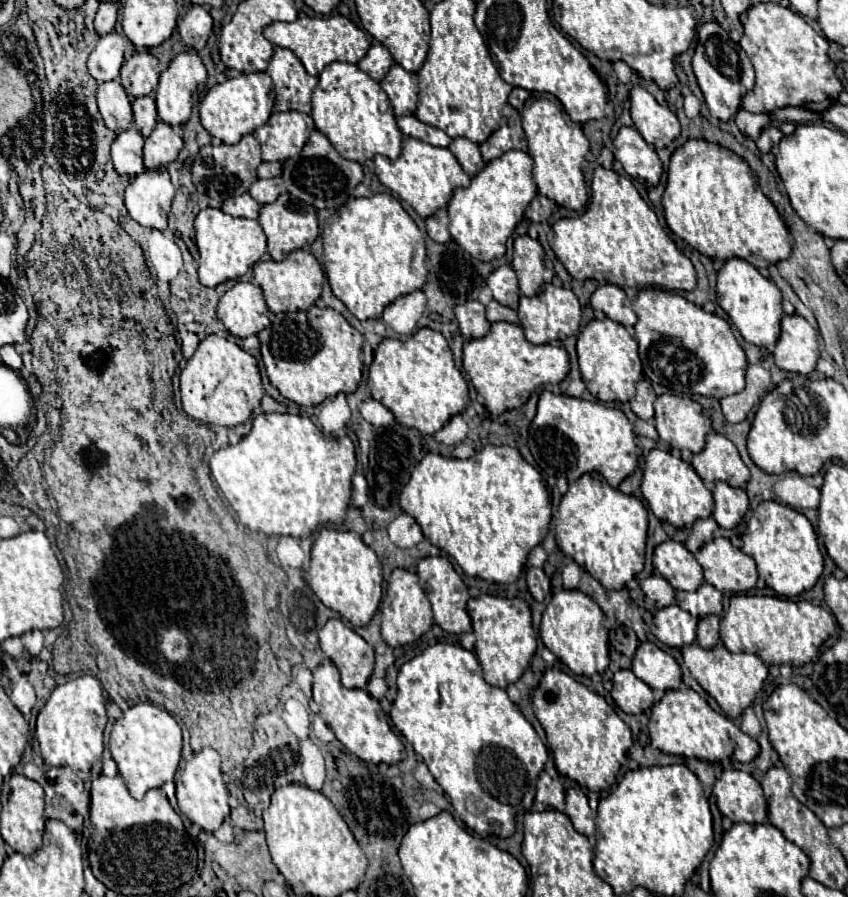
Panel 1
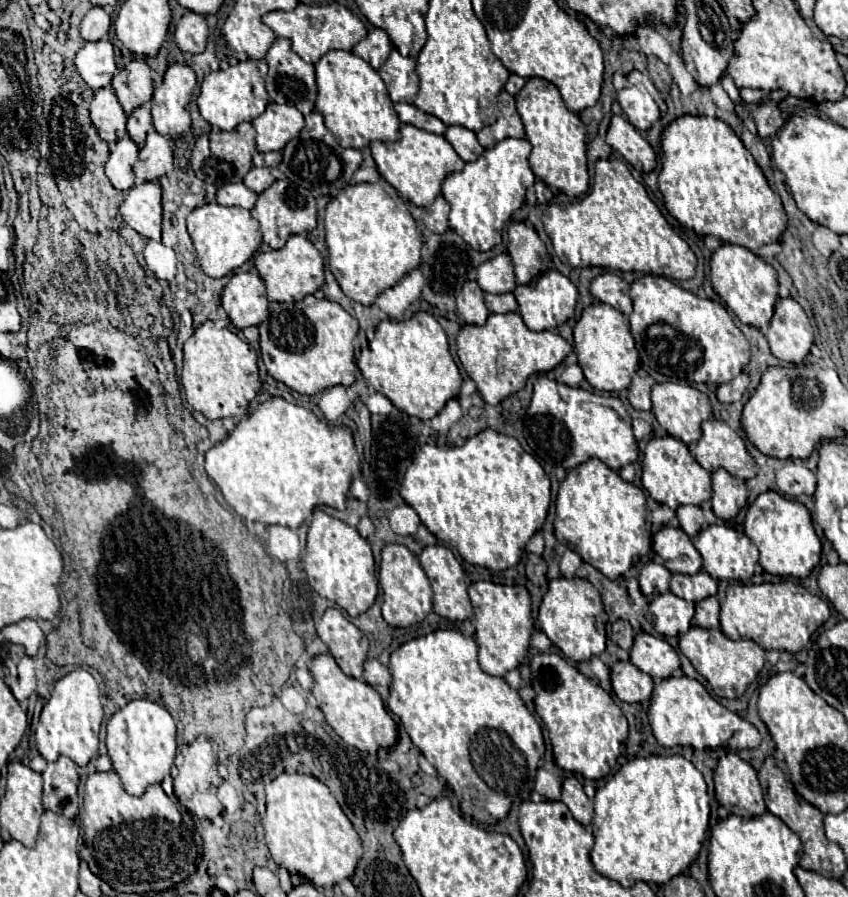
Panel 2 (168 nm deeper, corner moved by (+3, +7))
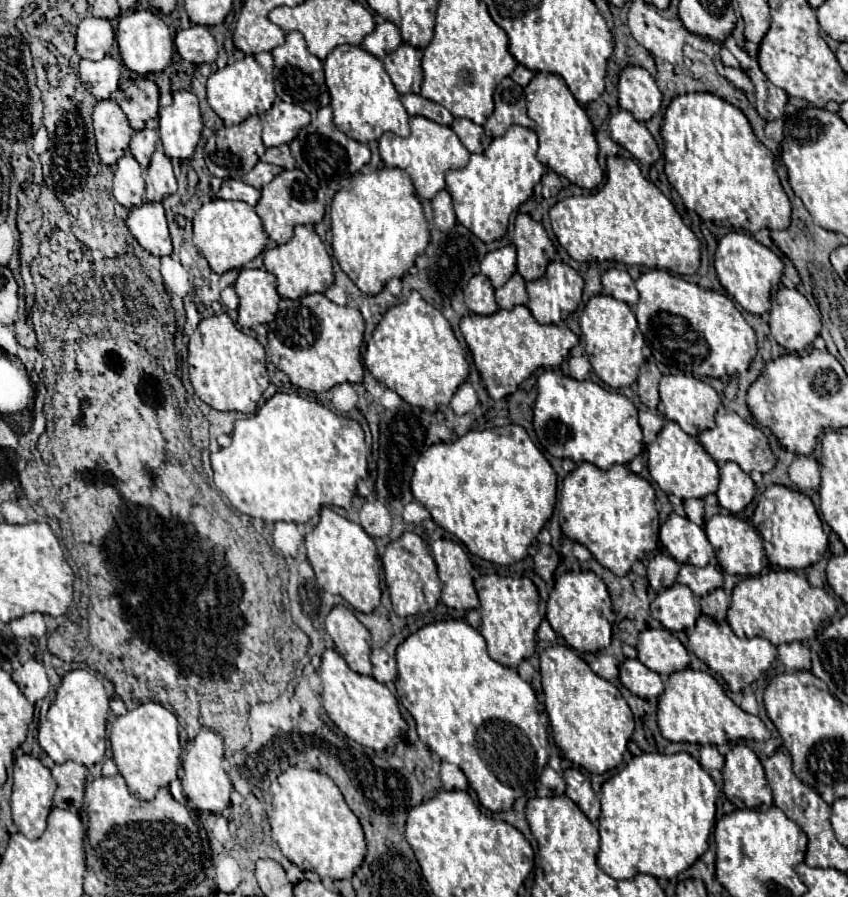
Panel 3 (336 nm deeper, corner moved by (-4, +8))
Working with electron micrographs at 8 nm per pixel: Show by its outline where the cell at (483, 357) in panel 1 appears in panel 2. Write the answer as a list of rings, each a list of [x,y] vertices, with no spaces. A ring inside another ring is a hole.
[[[517,312],[489,314],[483,326],[463,326],[457,334],[457,356],[487,404],[499,404],[503,398],[523,390],[531,374],[557,368],[571,350],[571,344],[555,332],[529,330]]]

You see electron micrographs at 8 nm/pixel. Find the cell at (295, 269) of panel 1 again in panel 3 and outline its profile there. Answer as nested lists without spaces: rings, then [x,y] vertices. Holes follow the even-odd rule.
[[[298,225],[294,229],[294,237],[288,243],[266,249],[264,251],[264,265],[272,275],[276,275],[280,297],[300,299],[310,293],[324,293],[334,283],[332,259],[322,243],[322,239],[318,237],[318,233],[306,225]]]

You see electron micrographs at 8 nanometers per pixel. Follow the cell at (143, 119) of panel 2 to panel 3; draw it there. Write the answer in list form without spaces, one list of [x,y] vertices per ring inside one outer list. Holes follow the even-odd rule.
[[[150,125],[144,127],[142,131],[136,131],[136,133],[134,133],[134,137],[132,137],[132,141],[130,141],[130,153],[132,153],[132,157],[140,163],[142,169],[148,167],[150,157],[152,157],[152,153],[154,153],[156,147],[158,147],[158,141],[160,141],[158,131],[156,131],[154,127],[150,127]]]

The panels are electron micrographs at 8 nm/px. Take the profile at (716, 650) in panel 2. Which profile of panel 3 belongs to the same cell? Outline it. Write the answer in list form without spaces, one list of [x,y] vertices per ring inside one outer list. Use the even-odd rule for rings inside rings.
[[[700,615],[696,619],[696,627],[690,633],[688,645],[694,651],[694,655],[698,659],[702,659],[710,669],[720,673],[726,679],[726,683],[730,685],[730,689],[736,693],[742,691],[752,681],[756,681],[776,659],[776,647],[770,641],[766,641],[762,637],[740,639],[734,635],[728,621],[714,621],[712,617],[706,617],[706,615]]]

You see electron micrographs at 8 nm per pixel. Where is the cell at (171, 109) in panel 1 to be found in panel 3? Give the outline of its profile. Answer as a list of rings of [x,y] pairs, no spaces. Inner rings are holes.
[[[178,91],[172,97],[174,103],[160,109],[160,137],[166,157],[180,165],[194,155],[202,133],[202,117],[194,93]]]

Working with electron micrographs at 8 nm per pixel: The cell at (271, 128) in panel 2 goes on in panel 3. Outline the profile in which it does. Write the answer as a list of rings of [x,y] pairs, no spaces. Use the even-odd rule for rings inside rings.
[[[276,99],[274,105],[266,111],[262,141],[266,147],[278,147],[290,143],[298,135],[298,131],[306,127],[310,121],[310,113],[304,111],[302,107]]]

